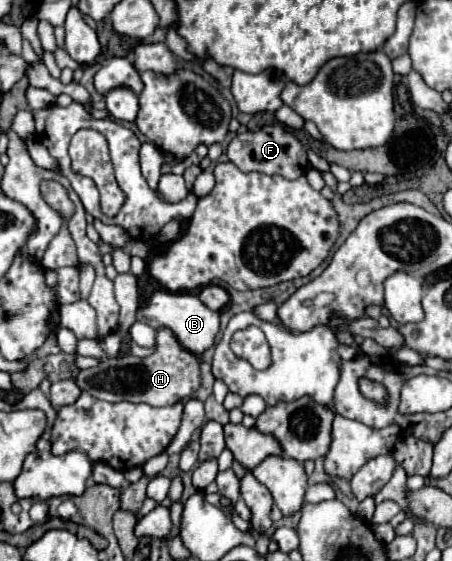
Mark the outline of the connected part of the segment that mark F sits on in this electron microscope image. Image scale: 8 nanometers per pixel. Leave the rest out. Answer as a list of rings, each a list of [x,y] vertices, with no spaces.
[[[270,124],[256,132],[236,134],[234,140],[230,142],[226,154],[228,154],[230,162],[236,164],[242,172],[256,170],[262,174],[280,174],[284,178],[294,180],[294,178],[304,176],[310,168],[310,162],[306,158],[306,148],[300,144],[300,140],[292,132],[288,132],[280,124]]]

